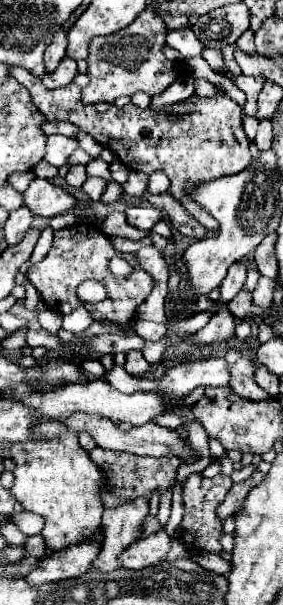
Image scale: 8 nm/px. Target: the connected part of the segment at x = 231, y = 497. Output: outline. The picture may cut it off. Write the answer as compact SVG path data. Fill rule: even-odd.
M244 480L244 482L238 482L238 484L234 484L232 488L230 488L230 492L226 494L226 500L218 506L218 518L220 520L226 520L228 516L232 516L238 508L240 508L240 504L242 504L242 500L246 498L246 494L250 492L250 480Z

